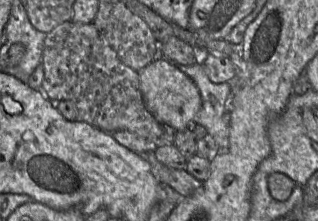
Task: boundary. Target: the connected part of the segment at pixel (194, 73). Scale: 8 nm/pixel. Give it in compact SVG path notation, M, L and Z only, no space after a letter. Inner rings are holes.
M202 61L187 66L175 65L189 76L199 89L202 105L194 119L195 123L206 128L218 149L227 148L233 95L232 83L213 83L207 76Z

